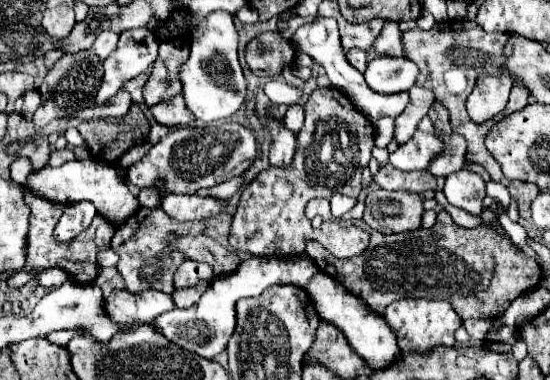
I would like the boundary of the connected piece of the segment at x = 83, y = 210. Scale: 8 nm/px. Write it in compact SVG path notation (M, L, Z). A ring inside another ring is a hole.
M74 202L68 204L60 222L54 228L54 238L58 242L70 242L72 238L76 238L84 228L90 226L92 218L96 216L96 208L92 202Z

